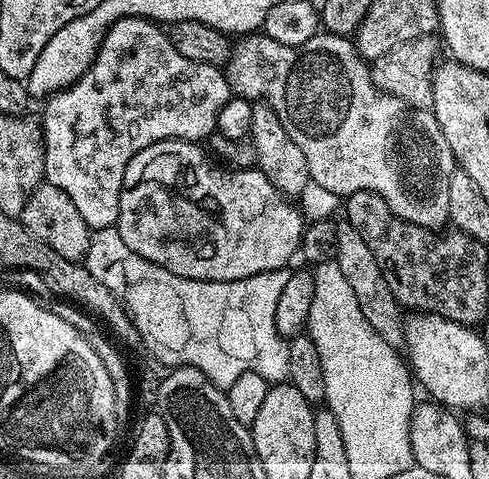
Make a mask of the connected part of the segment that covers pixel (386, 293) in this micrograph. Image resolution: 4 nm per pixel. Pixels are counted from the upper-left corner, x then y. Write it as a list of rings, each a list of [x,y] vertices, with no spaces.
[[[348,221],[337,223],[337,258],[335,262],[339,265],[343,277],[347,277],[351,290],[355,293],[355,301],[359,301],[359,309],[363,309],[363,317],[367,317],[371,329],[375,329],[375,333],[379,333],[379,337],[383,337],[383,341],[387,341],[387,345],[400,348],[405,342],[403,308],[391,293],[387,281],[383,281],[383,269],[379,269],[371,249],[367,249],[363,237],[359,237],[359,232]]]

